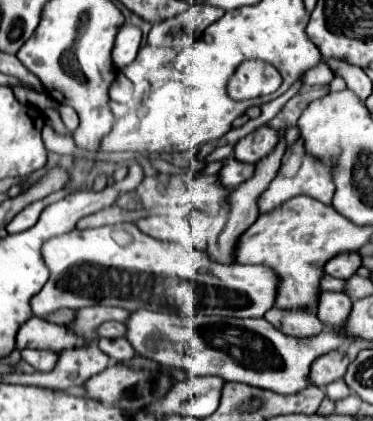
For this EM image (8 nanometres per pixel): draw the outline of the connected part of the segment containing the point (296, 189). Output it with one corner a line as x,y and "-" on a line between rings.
296,142
282,158
282,166
276,174
276,178
270,182
270,186
260,194
260,200
258,200
258,208
260,208
260,214
264,212
270,212
274,208
278,208
280,204
284,204
286,200
294,198
294,196
312,196
324,204
330,204
332,202
332,194
334,194
334,182
332,182
332,176
330,176
330,166
328,164
320,164
318,160
314,160
312,156
308,156
302,148
300,142

